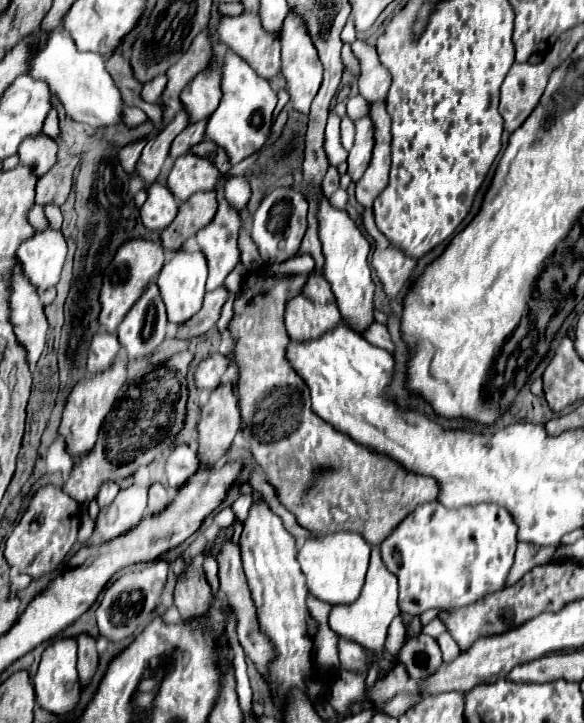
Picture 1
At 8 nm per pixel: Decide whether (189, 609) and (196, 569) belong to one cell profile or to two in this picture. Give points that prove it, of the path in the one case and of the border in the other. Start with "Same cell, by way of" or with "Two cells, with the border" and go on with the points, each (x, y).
Same cell, by way of (192, 589)

